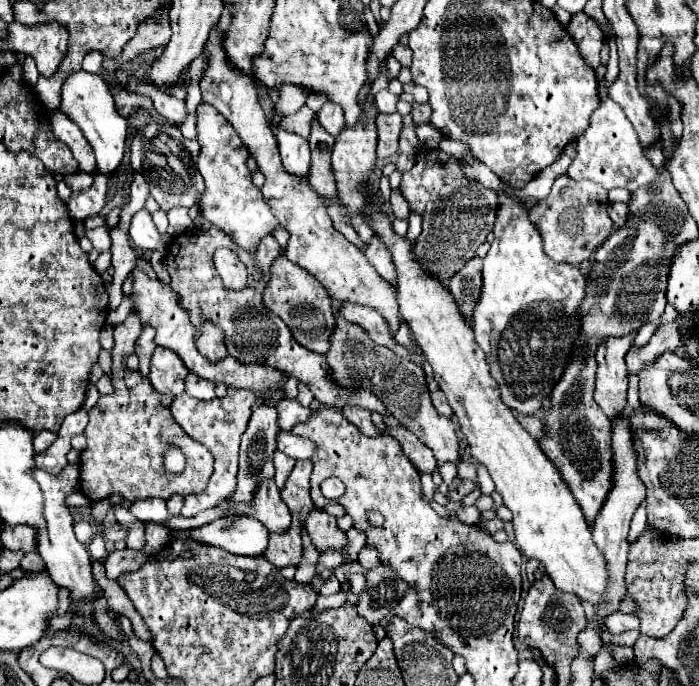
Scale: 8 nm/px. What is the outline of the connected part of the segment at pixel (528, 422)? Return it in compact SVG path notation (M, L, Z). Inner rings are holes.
M520 416L518 420L520 420L520 424L522 424L536 440L542 438L544 426L542 426L542 420L540 420L540 418L536 418L536 416Z

